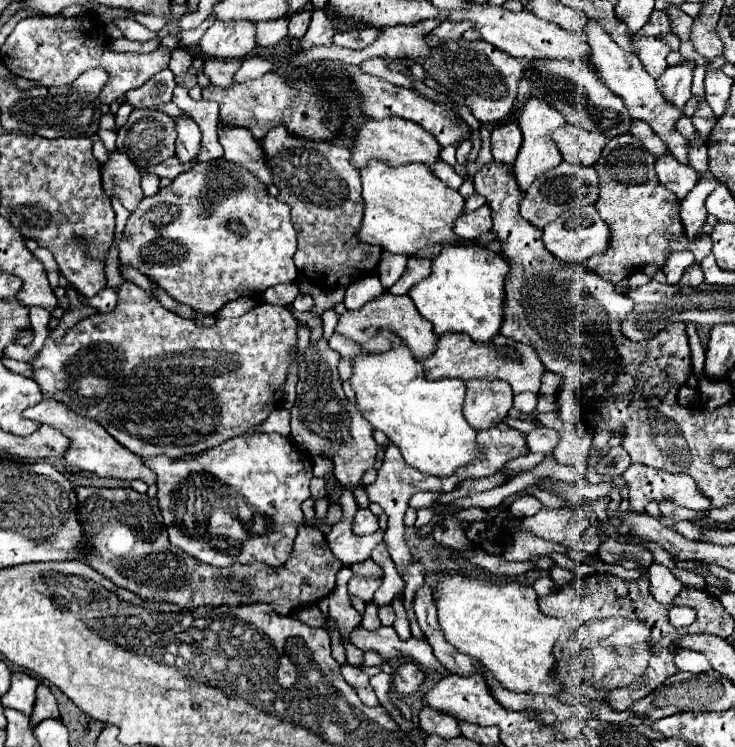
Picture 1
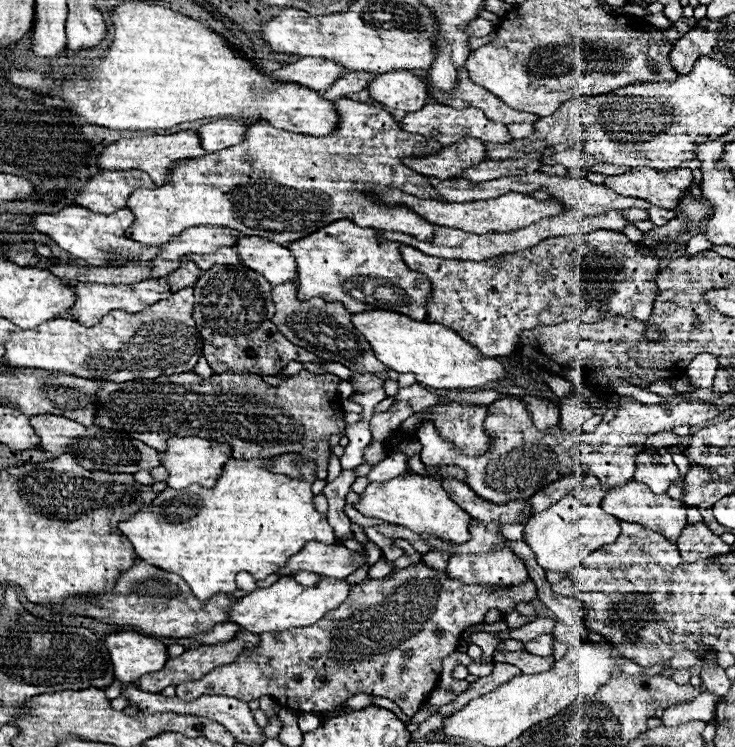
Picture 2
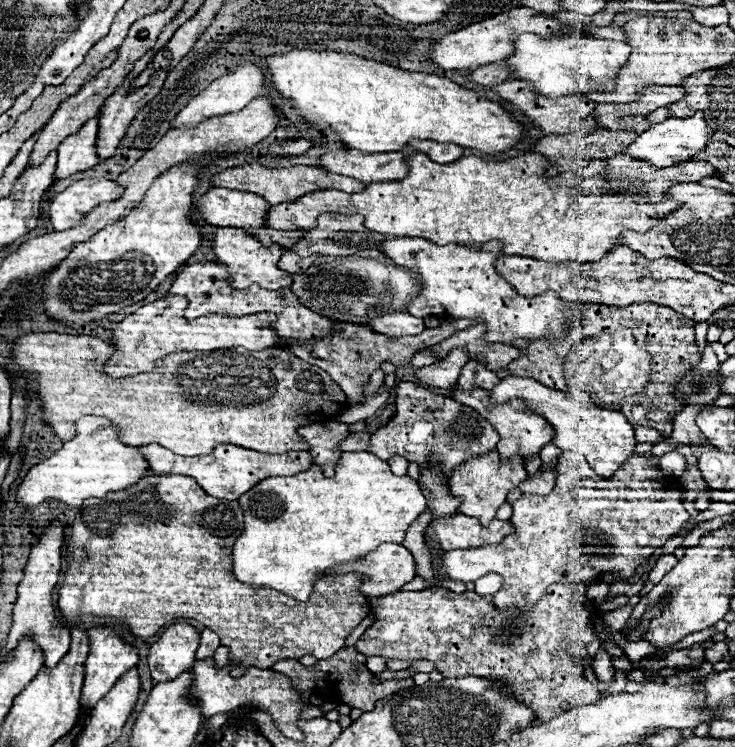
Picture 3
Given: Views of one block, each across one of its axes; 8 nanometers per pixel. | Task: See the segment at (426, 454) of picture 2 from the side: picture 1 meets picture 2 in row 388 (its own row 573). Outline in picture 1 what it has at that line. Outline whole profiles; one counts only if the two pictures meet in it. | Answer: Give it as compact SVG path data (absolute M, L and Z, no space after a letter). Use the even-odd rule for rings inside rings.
M652 564L650 566L650 594L664 606L672 606L672 600L678 592L686 590L688 586L684 582L680 582L672 570L668 570L666 566L658 566Z

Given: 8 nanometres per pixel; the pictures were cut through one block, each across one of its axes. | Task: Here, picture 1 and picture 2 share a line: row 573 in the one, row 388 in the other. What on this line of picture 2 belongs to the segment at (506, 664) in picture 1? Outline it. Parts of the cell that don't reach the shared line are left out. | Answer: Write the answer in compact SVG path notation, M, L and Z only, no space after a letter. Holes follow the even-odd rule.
M386 310L352 314L352 324L368 340L380 362L400 374L416 374L416 380L424 386L444 390L484 388L490 382L506 378L506 370L498 360L482 356L476 348L472 348L472 344L464 342L452 328L446 328L444 324L420 322Z

